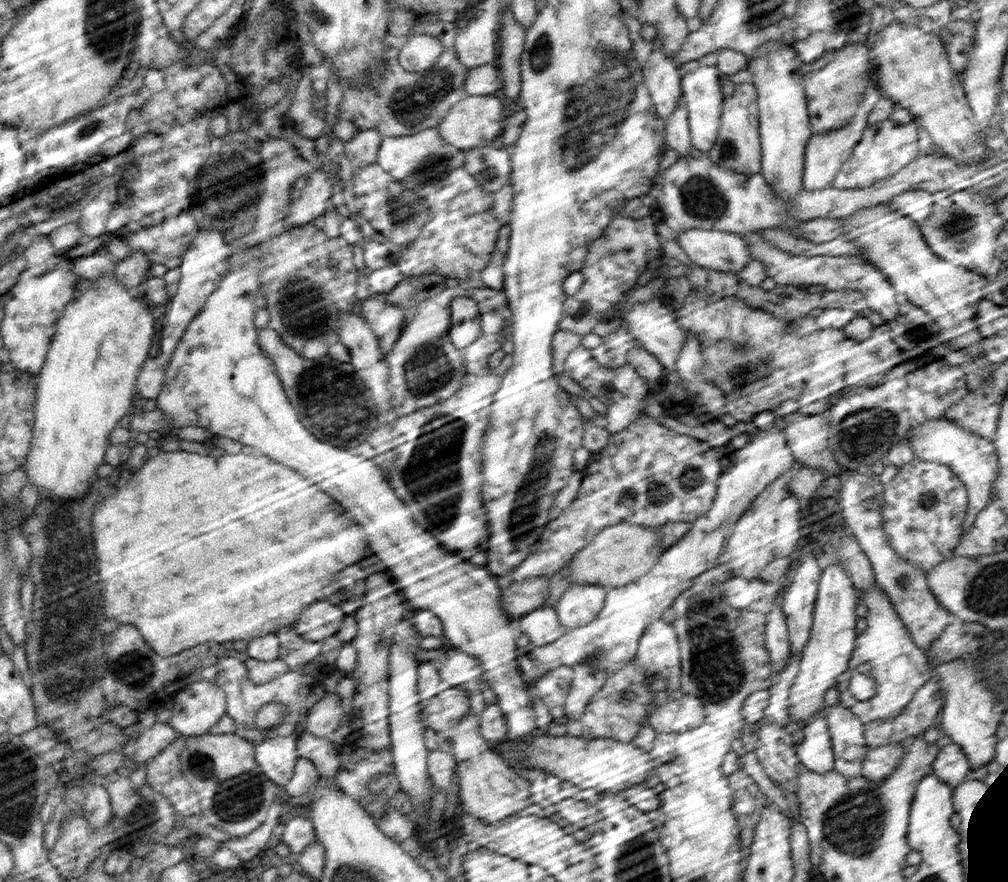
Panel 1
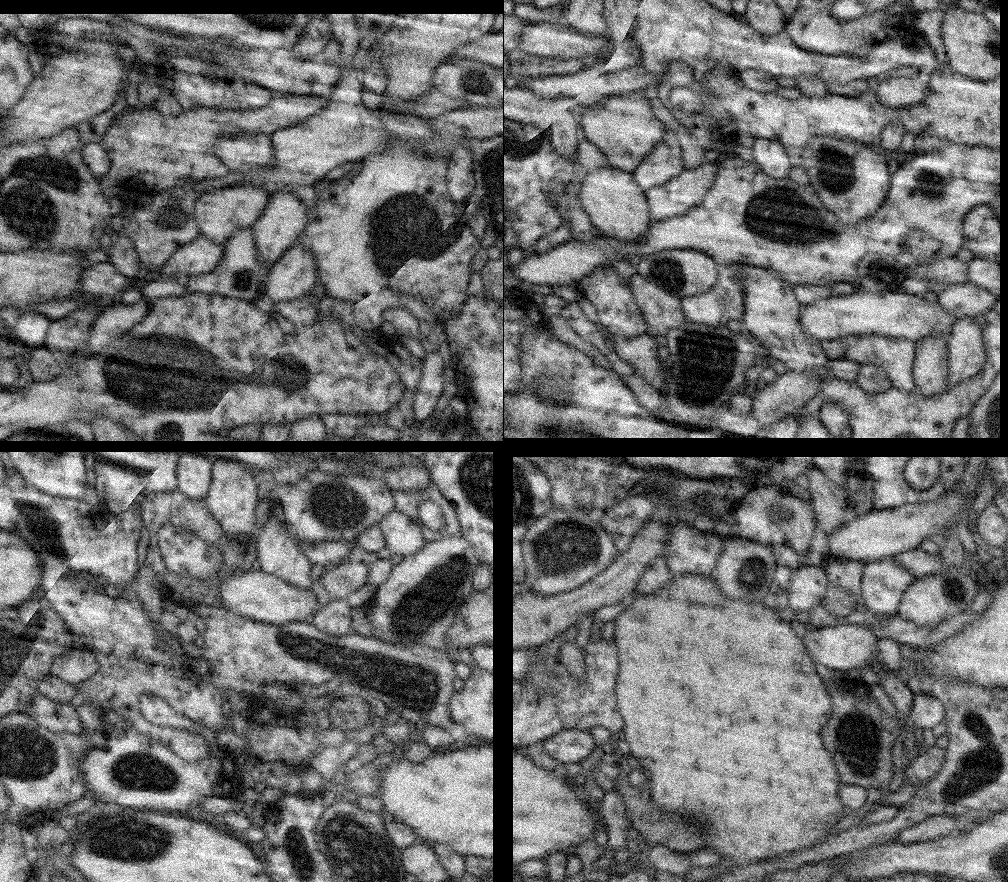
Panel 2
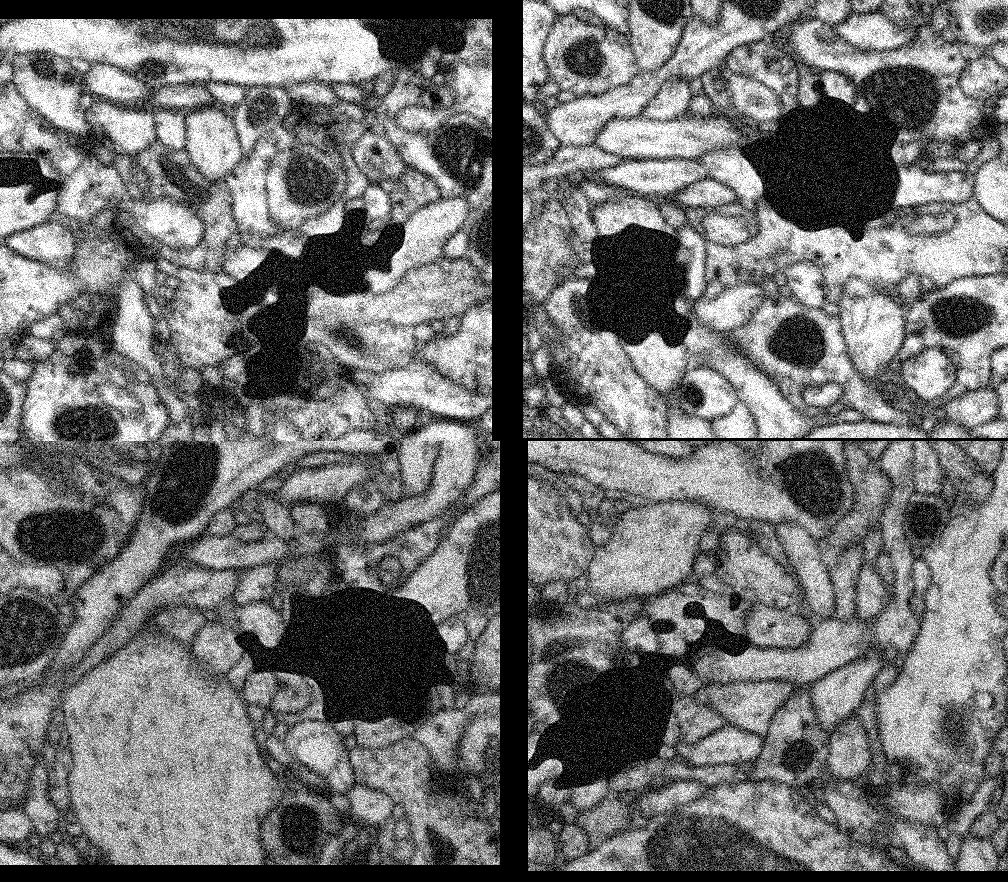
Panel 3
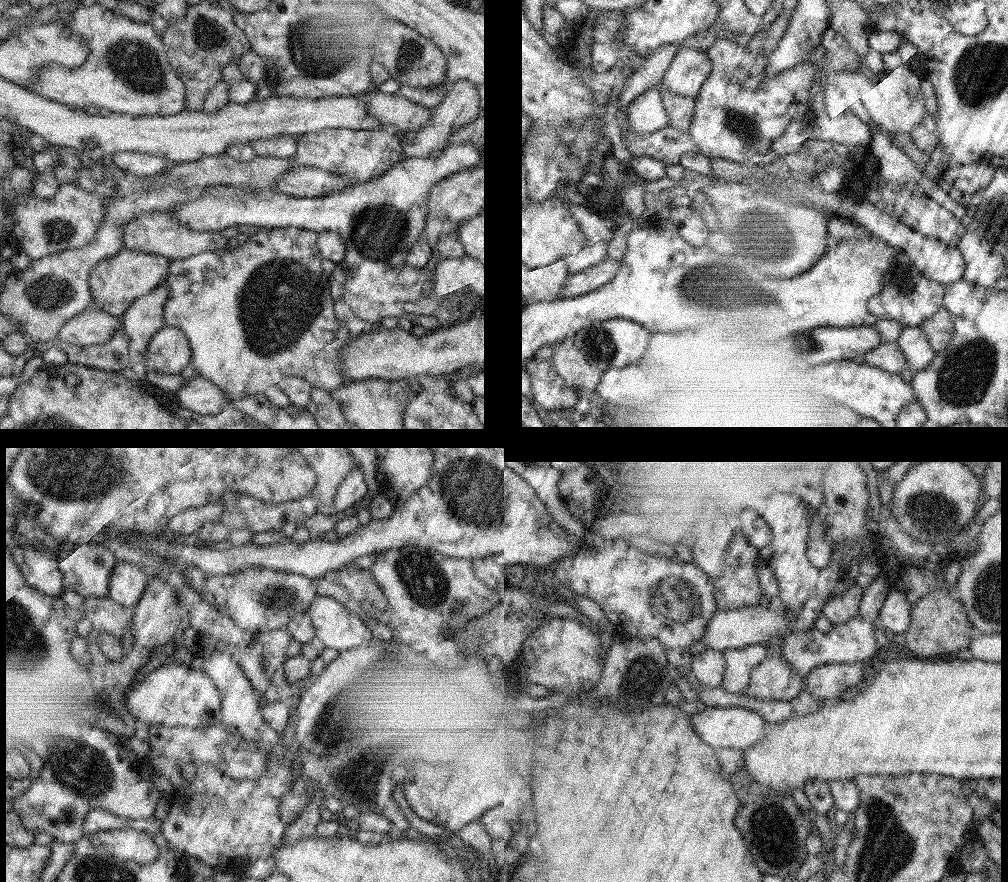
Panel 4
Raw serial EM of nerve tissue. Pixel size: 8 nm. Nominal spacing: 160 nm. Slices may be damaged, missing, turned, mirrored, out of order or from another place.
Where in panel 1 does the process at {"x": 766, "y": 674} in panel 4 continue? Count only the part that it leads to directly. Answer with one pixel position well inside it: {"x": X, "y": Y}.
{"x": 277, "y": 757}

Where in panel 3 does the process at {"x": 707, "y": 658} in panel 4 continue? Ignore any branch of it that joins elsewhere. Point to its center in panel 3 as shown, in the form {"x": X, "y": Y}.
{"x": 260, "y": 686}

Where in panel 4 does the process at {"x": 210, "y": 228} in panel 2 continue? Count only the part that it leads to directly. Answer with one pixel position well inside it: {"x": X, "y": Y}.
{"x": 116, "y": 282}

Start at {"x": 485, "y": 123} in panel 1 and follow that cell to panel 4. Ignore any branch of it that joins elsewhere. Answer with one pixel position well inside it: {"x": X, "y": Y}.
{"x": 157, "y": 617}

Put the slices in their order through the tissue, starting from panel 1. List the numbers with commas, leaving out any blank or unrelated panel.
1, 3, 2, 4

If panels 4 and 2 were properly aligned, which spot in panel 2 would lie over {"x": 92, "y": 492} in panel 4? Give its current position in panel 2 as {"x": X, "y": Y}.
{"x": 183, "y": 400}

